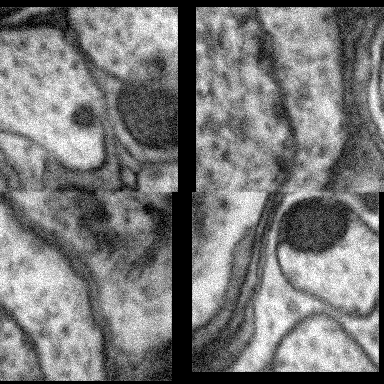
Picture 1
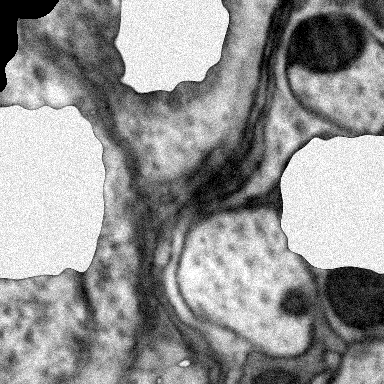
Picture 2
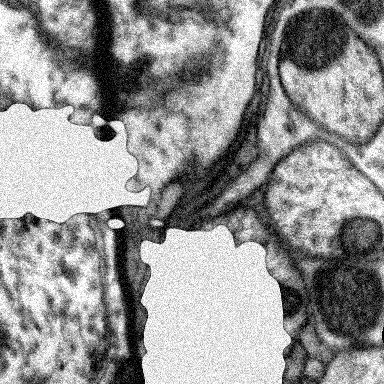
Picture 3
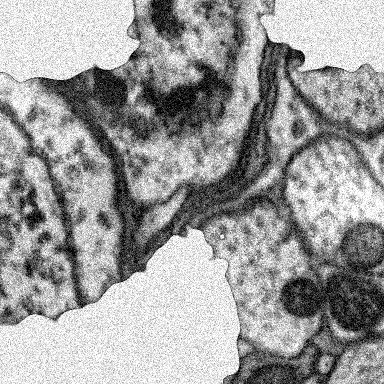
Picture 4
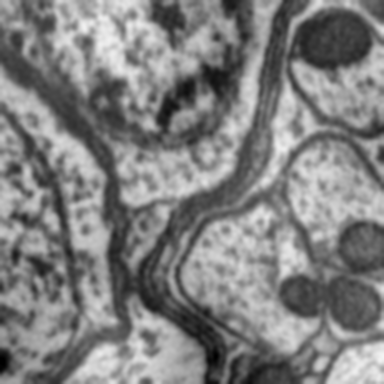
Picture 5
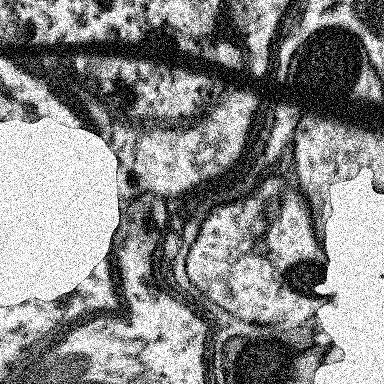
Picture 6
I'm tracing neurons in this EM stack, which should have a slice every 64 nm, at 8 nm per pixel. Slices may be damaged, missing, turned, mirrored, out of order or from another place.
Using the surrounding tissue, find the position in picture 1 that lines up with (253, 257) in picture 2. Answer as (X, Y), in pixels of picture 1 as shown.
(40, 72)

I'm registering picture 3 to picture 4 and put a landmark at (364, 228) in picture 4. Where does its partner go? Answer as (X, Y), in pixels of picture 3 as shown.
(359, 219)

